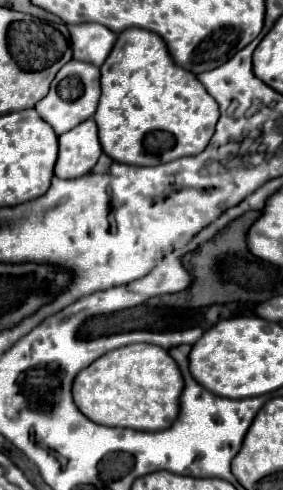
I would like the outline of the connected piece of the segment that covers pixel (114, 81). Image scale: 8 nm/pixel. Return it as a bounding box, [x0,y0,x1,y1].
[94,29,220,165]

